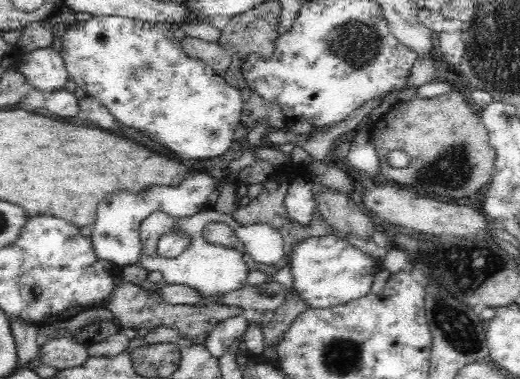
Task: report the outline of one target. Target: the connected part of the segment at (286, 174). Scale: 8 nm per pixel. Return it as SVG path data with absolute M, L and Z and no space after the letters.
M293 163L290 166L275 168L275 171L264 182L264 188L260 195L256 198L252 198L248 207L240 208L232 214L233 219L235 219L235 222L239 225L266 224L279 232L279 234L283 236L283 240L285 240L285 259L291 255L292 250L295 249L301 241L309 237L327 236L331 234L332 230L332 227L327 226L327 223L322 219L322 216L317 210L314 211L313 221L311 225L307 226L307 229L304 229L303 226L289 220L289 217L287 217L288 212L285 211L284 207L287 187L289 187L289 183L291 183L295 177L299 177L299 175L305 177L305 180L311 181L309 168L298 168L294 166Z

